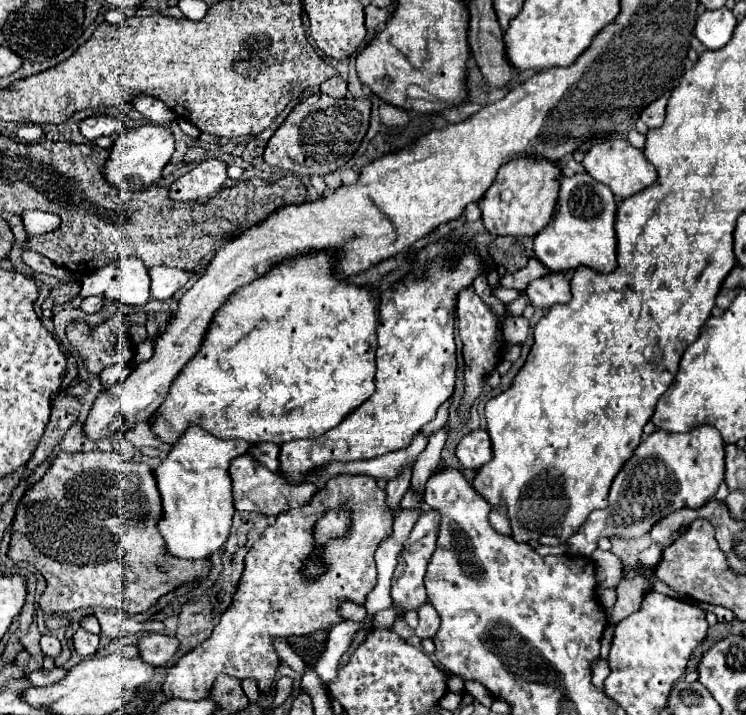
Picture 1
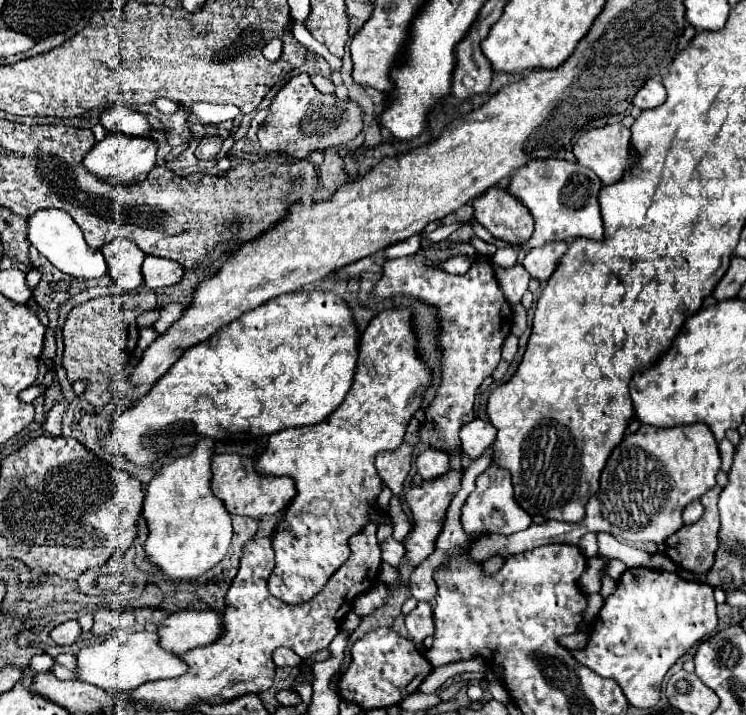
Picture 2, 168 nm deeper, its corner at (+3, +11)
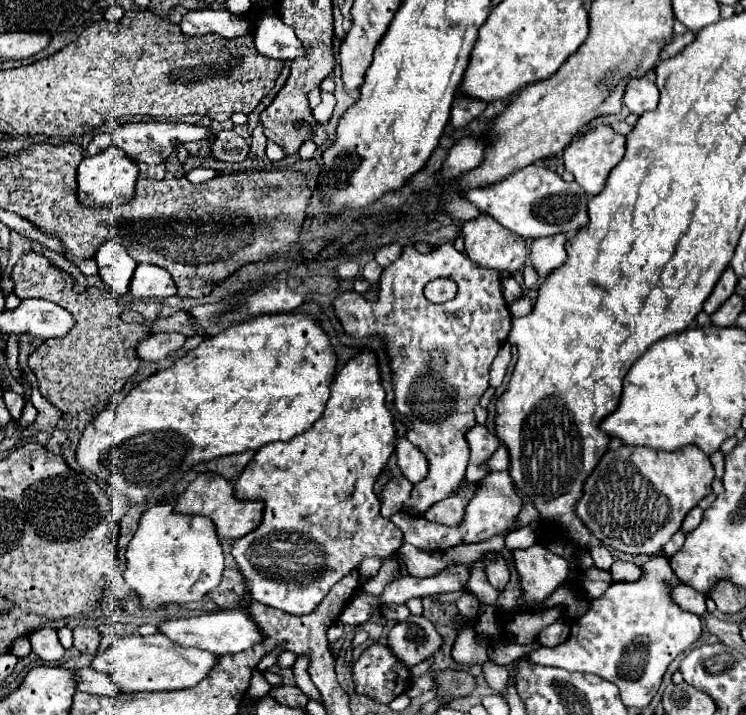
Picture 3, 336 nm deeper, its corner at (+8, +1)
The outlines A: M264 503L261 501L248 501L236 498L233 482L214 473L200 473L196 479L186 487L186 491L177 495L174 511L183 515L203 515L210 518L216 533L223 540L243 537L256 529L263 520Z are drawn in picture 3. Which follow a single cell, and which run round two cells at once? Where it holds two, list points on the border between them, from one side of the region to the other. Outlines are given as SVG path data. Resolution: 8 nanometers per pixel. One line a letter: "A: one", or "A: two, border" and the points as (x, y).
A: one

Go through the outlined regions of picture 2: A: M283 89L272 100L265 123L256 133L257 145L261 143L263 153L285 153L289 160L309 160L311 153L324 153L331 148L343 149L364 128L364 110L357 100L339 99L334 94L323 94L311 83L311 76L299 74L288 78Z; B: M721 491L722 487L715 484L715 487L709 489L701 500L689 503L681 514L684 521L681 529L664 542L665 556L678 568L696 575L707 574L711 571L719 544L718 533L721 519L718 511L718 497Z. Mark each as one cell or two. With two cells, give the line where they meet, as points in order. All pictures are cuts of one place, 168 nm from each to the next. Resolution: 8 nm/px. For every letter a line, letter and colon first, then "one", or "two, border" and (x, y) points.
A: one
B: two, border (700, 500), (699, 502), (703, 508), (700, 517), (694, 522), (684, 524)

